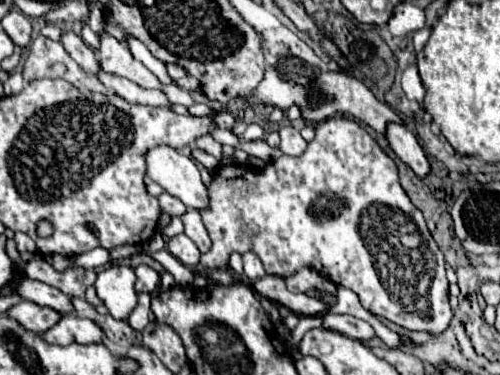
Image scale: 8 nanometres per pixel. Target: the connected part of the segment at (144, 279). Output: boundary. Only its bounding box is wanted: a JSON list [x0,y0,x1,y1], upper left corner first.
[135,266,159,292]

